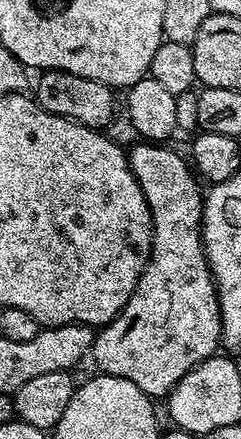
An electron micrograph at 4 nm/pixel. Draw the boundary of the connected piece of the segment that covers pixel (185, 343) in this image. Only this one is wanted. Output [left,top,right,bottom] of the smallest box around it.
[90,140,221,400]

